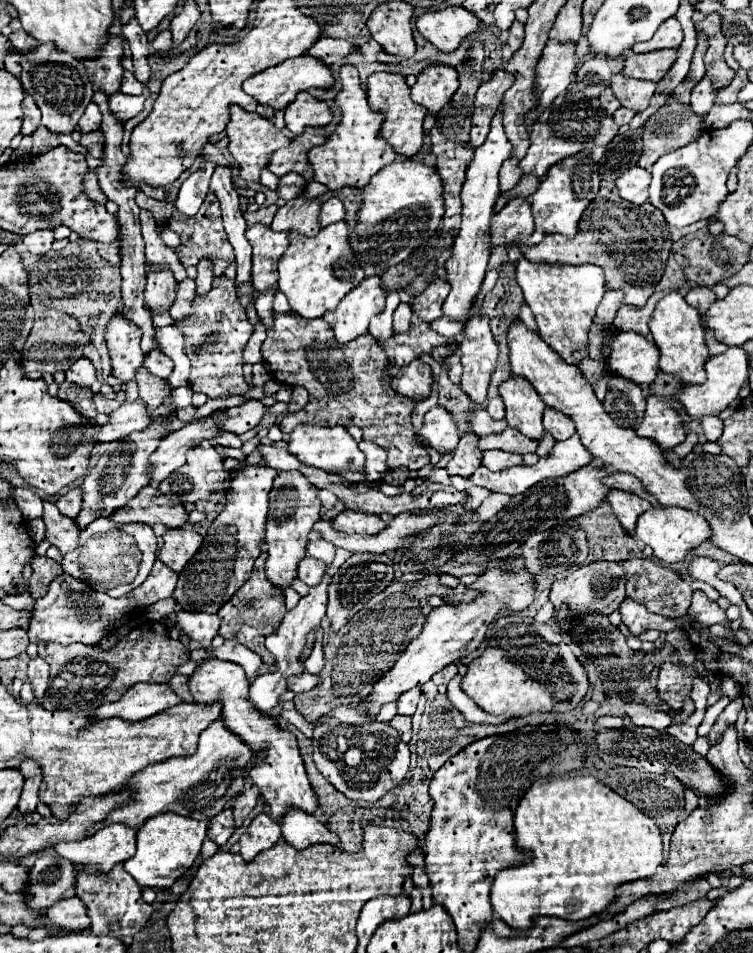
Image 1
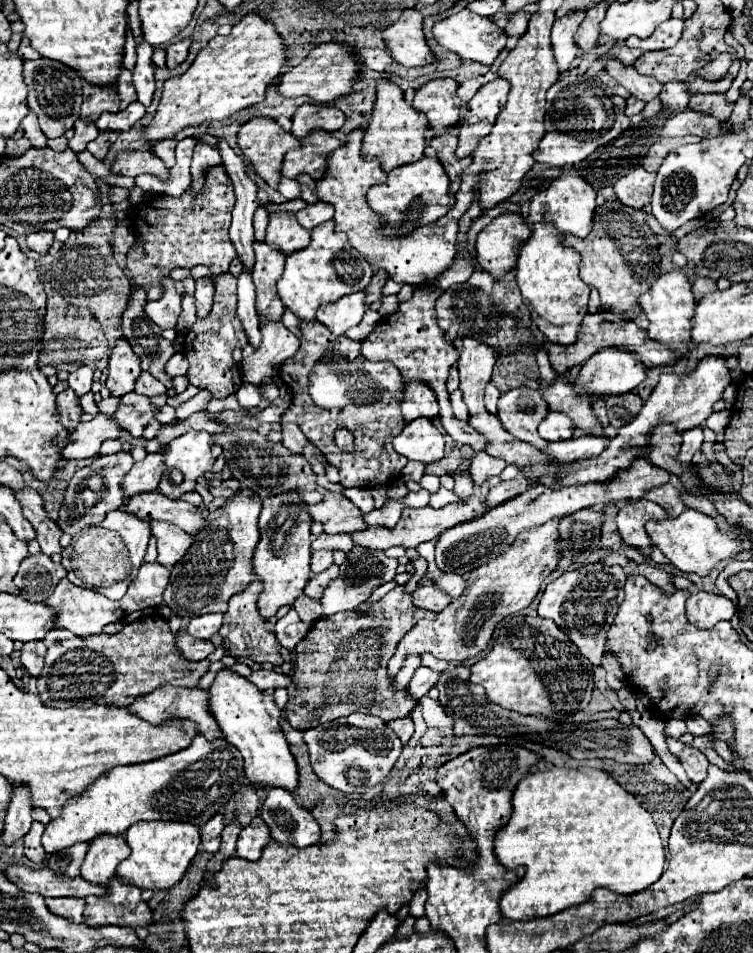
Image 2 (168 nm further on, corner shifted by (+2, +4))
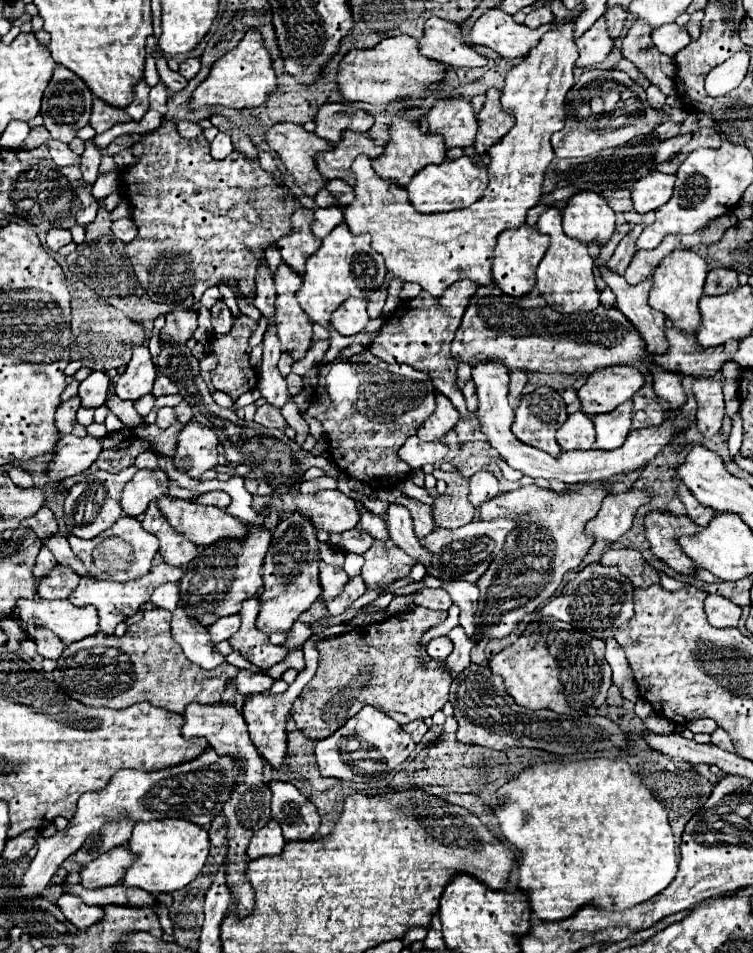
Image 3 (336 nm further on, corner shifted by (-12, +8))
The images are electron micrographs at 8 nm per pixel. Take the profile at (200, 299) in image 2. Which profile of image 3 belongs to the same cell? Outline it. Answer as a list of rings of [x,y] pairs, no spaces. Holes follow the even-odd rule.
[[[218,300],[210,312],[212,312],[214,332],[216,332],[216,334],[226,334],[226,332],[230,332],[230,328],[232,328],[232,314],[230,314],[228,306],[224,304],[224,300]]]

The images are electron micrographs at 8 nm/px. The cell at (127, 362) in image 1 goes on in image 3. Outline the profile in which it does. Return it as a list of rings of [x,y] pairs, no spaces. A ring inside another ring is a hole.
[[[136,346],[124,374],[116,382],[116,396],[122,400],[138,400],[144,394],[150,394],[156,378],[156,366],[146,346]]]

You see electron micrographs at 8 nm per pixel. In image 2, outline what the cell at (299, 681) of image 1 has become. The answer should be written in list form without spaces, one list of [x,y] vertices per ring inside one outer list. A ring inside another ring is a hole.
[[[256,670],[248,676],[252,684],[258,686],[258,690],[268,690],[268,688],[288,688],[292,684],[292,678],[286,674],[278,674],[274,670]]]

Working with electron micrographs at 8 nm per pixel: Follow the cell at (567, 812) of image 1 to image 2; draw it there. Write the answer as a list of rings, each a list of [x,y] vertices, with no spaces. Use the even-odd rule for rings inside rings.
[[[552,768],[524,776],[512,796],[512,814],[494,840],[494,854],[508,870],[524,866],[524,878],[500,900],[500,910],[508,920],[534,920],[552,916],[590,898],[596,888],[632,896],[652,886],[664,874],[664,848],[652,814],[638,804],[608,772],[598,768]]]

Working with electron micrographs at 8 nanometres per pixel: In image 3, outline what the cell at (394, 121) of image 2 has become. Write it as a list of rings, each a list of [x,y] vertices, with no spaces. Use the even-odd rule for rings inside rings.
[[[396,114],[390,124],[390,138],[384,146],[384,152],[382,156],[372,160],[372,166],[378,172],[378,176],[392,178],[396,184],[406,186],[410,178],[414,176],[414,172],[418,172],[426,164],[440,164],[444,158],[446,158],[446,148],[444,148],[444,140],[440,134],[422,132],[418,122],[406,120],[402,114]]]

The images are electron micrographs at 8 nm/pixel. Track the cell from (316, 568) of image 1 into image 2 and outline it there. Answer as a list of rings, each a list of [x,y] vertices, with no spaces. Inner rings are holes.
[[[334,564],[334,566],[330,566],[328,570],[324,570],[322,574],[316,574],[316,576],[308,582],[304,594],[310,596],[310,598],[314,598],[314,600],[320,600],[324,588],[326,588],[332,580],[336,580],[336,576],[340,576],[340,568]]]

